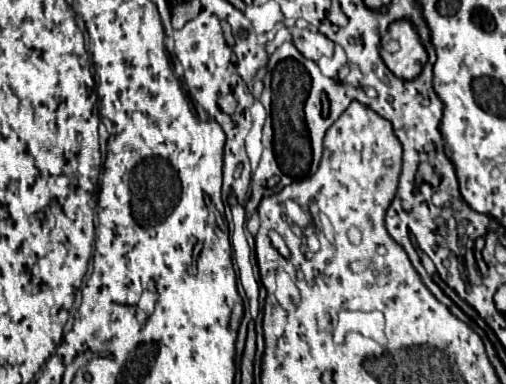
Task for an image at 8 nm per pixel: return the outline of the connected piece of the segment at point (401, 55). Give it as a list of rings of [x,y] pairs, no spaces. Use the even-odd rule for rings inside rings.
[[[396,20],[388,26],[388,32],[380,42],[380,56],[402,80],[416,78],[428,60],[420,36],[410,20]]]

